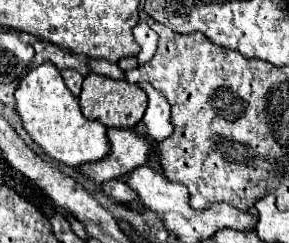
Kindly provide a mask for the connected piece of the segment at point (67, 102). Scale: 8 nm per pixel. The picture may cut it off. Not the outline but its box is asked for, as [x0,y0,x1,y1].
[16,62,110,166]

